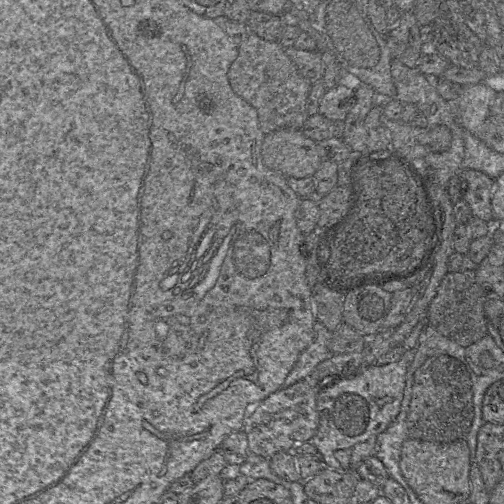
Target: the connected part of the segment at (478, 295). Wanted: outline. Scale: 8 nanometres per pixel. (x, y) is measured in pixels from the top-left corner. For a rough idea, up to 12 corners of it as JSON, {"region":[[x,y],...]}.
{"region":[[475,271],[448,272],[427,324],[467,347],[488,334]]}

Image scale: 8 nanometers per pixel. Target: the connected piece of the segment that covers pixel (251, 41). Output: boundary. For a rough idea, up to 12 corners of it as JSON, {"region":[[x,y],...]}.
{"region":[[249,33],[227,77],[265,135],[300,130],[312,83]]}

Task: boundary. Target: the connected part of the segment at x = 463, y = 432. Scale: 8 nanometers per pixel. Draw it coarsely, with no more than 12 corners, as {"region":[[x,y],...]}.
{"region":[[446,354],[414,374],[408,438],[465,440],[473,419],[466,366]]}

